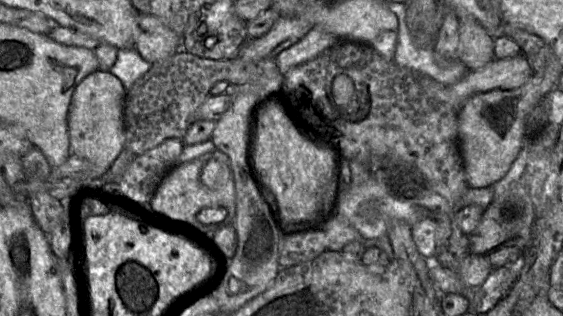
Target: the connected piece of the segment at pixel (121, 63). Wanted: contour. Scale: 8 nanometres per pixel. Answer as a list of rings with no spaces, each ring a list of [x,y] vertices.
[[[126,48],[118,49],[116,62],[109,72],[120,80],[127,92],[151,67],[152,64],[145,61],[134,48]]]

